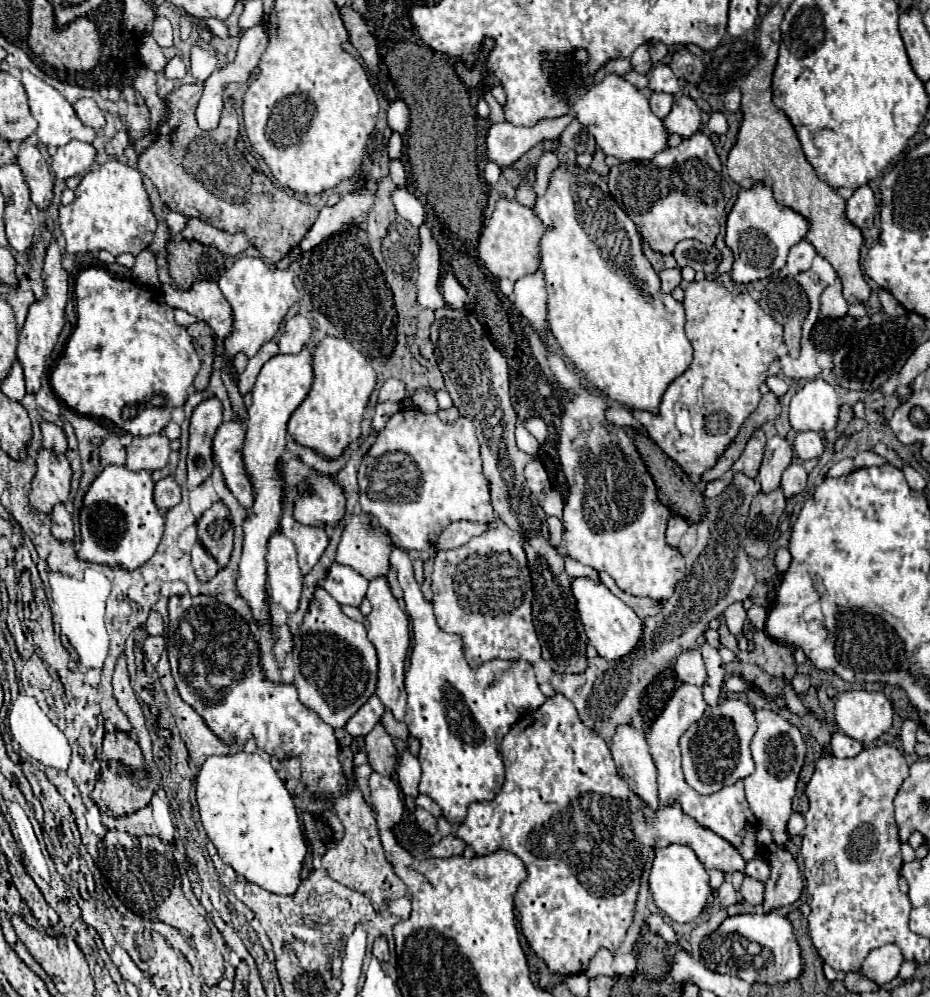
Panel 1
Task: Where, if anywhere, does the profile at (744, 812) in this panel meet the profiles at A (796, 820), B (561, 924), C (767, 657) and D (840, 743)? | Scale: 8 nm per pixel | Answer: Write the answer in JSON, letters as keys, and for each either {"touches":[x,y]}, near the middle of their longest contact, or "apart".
{"A":"apart","B":{"touches":[708,828]},"C":"apart","D":"apart"}

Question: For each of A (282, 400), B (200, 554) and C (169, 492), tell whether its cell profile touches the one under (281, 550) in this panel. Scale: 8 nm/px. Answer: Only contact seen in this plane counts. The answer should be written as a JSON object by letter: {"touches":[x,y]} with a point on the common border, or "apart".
{"A":{"touches":[265,565]},"B":"apart","C":"apart"}

